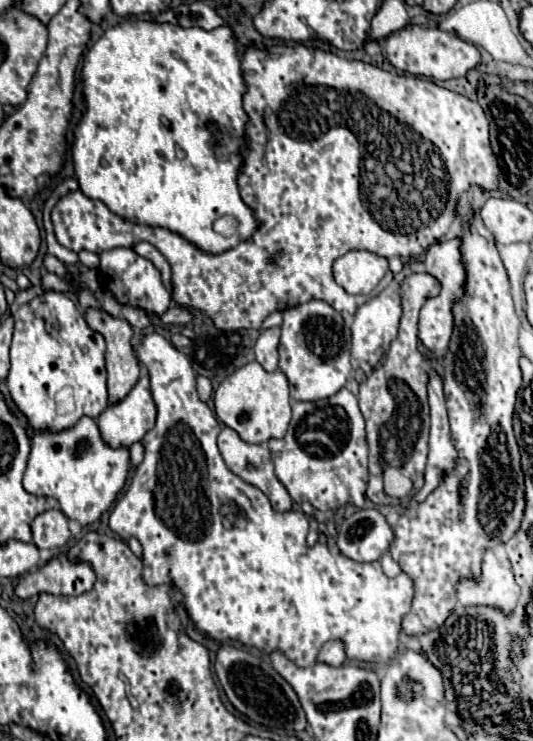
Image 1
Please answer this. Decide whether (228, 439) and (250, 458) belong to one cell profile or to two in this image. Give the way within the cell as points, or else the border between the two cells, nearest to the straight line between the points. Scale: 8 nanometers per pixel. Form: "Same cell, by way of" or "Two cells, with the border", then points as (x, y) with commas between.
Same cell, by way of (251, 455)

